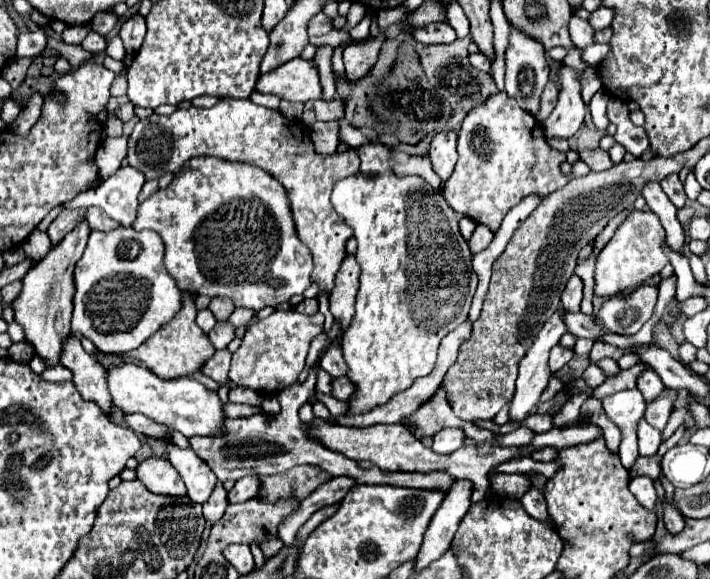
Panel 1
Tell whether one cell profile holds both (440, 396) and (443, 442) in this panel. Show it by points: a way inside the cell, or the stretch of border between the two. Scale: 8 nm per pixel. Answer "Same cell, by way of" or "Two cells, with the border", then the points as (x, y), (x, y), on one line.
Two cells, with the border (433, 437), (438, 432), (440, 432), (440, 430), (443, 430), (444, 428), (451, 426), (463, 429), (465, 434)

